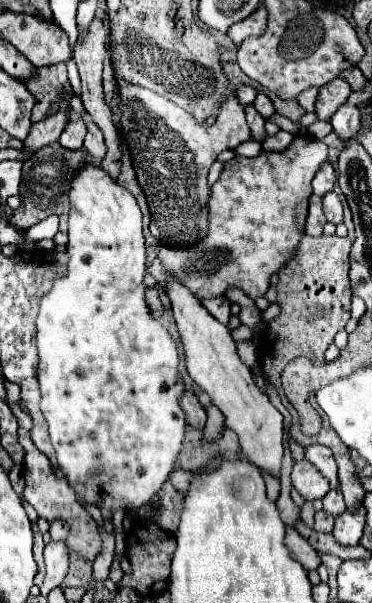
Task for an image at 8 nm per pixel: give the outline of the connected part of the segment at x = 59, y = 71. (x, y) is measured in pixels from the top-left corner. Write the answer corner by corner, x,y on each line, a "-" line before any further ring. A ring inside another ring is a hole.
66,63
38,69
38,77
28,81
30,93
36,95
36,106
32,111
33,116
31,116
32,123
37,123
46,117
50,103
54,103
54,99
58,99
58,91
62,91
62,87
66,87
66,83
68,83

